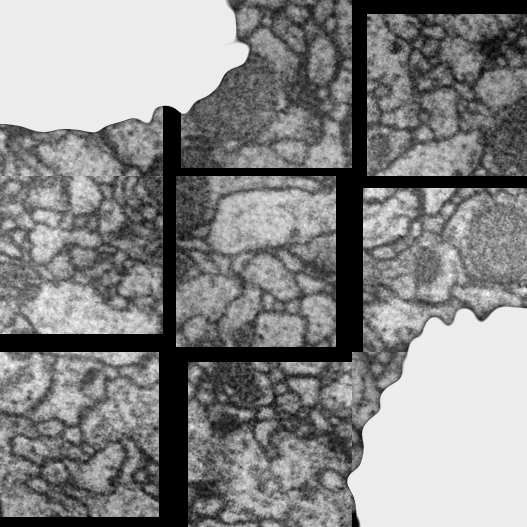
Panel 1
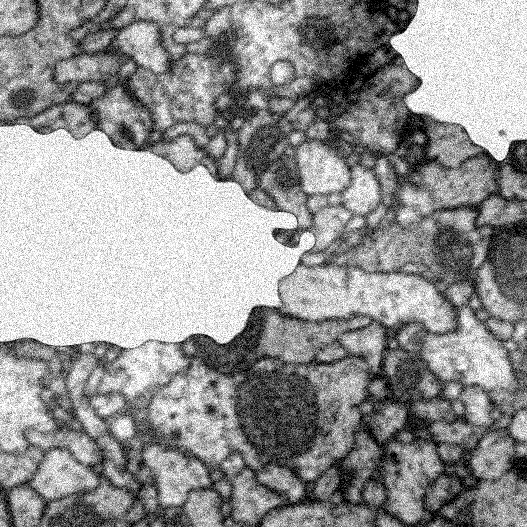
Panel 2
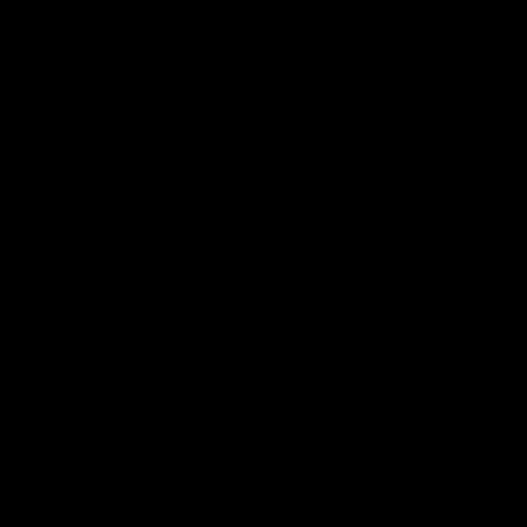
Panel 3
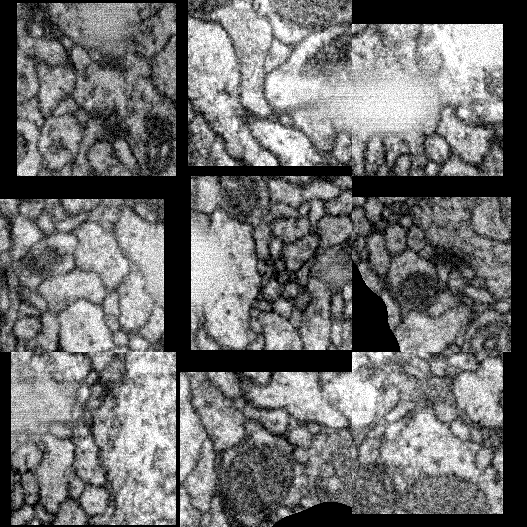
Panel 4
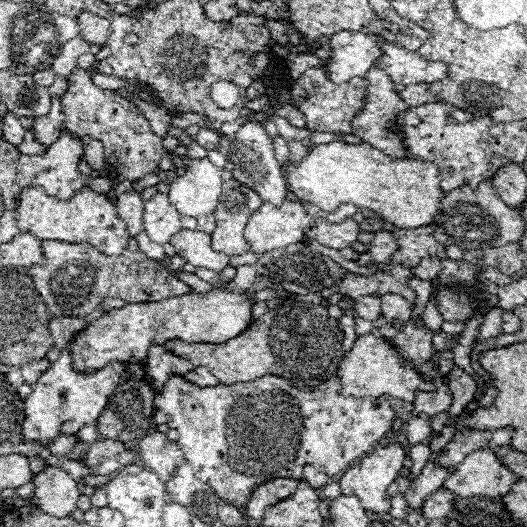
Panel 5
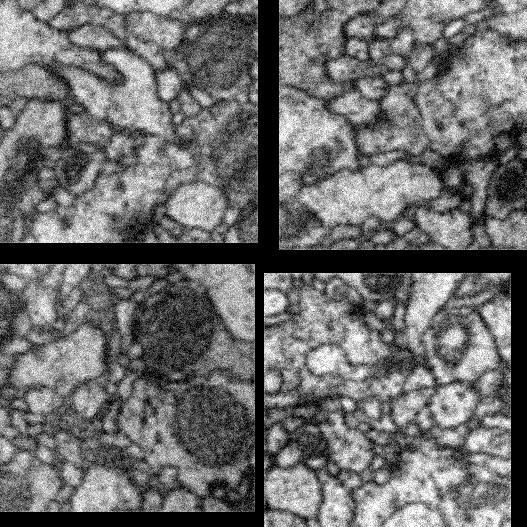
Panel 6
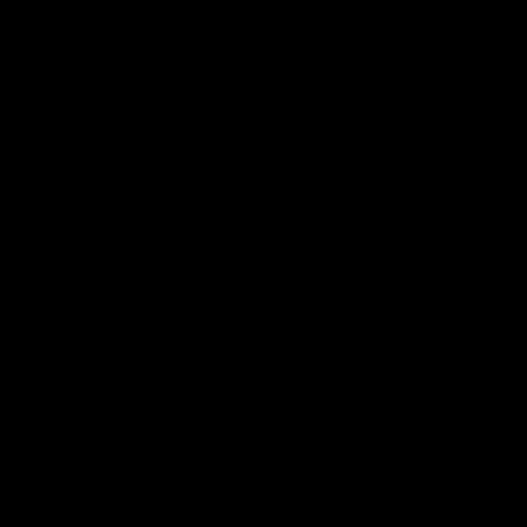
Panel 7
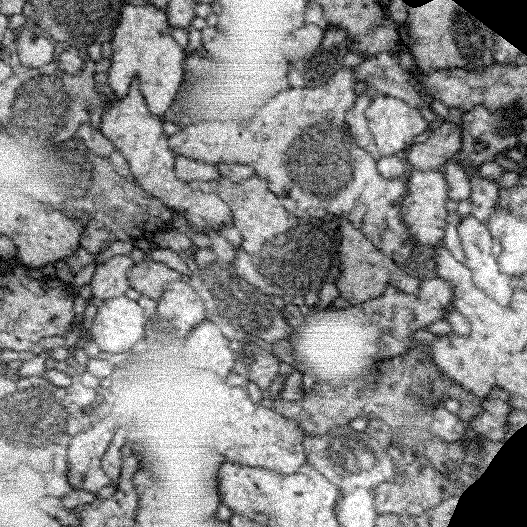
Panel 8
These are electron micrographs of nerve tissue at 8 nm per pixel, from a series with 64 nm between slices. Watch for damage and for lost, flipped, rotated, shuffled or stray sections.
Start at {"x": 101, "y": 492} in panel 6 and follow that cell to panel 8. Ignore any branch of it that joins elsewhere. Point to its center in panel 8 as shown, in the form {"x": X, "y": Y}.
{"x": 425, "y": 212}

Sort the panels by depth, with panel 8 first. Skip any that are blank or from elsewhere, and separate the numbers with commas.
8, 5, 2, 1, 4, 6

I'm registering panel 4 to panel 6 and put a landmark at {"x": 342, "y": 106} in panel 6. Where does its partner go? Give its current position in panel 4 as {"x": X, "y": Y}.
{"x": 450, "y": 114}

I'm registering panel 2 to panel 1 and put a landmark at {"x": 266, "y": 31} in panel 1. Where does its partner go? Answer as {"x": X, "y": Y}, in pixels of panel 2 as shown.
{"x": 311, "y": 477}

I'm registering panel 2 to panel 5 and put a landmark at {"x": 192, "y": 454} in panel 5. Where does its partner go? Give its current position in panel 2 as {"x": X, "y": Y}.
{"x": 351, "y": 427}

